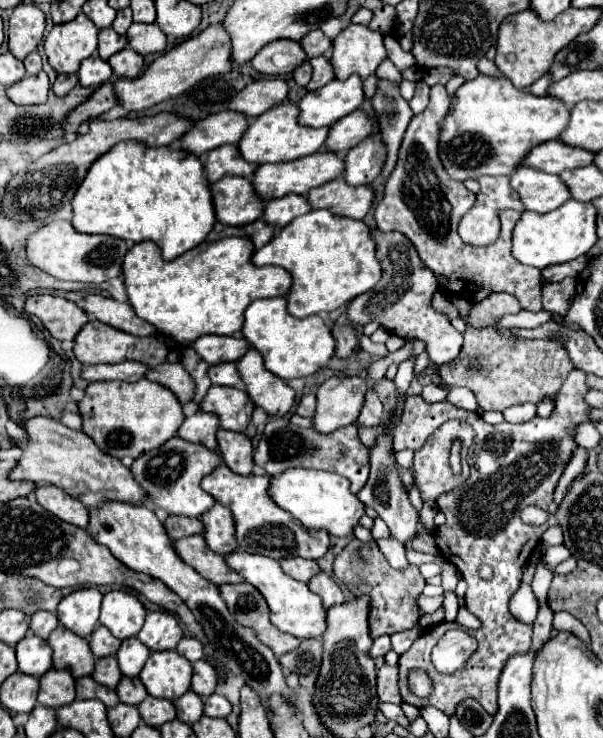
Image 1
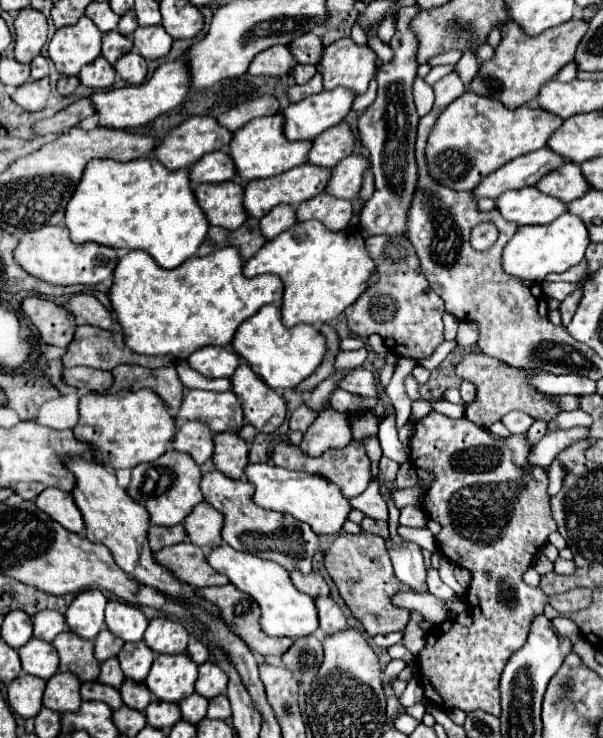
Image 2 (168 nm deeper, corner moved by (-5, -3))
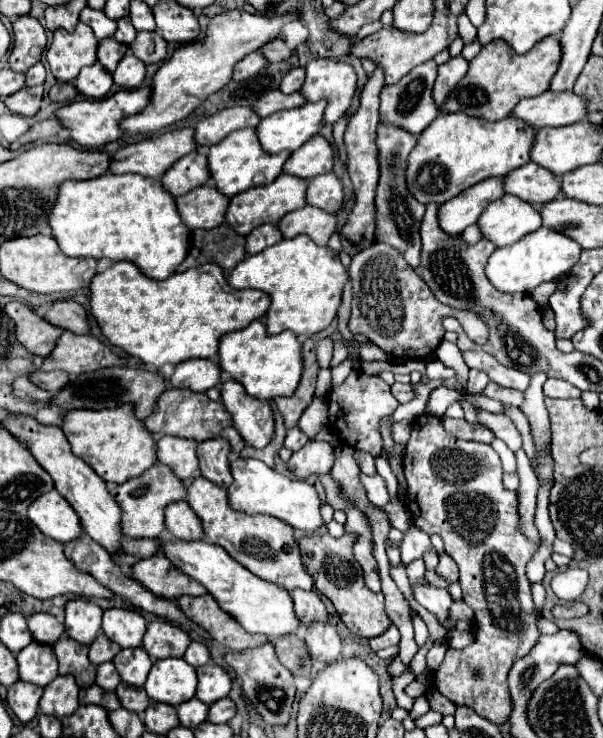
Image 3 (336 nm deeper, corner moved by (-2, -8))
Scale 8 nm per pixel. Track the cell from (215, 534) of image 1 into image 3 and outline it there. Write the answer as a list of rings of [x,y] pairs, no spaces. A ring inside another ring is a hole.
[[[180,500],[180,502],[170,502],[170,506],[166,506],[164,512],[166,520],[166,530],[180,538],[180,540],[200,540],[204,538],[202,532],[202,524],[198,520],[198,516],[194,514],[194,510],[188,506],[188,502]]]

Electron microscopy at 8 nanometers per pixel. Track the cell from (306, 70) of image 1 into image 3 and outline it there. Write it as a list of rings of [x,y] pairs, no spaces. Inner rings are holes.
[[[294,68],[282,78],[280,90],[286,94],[292,94],[292,92],[298,92],[302,88],[302,84],[304,84],[304,68]]]

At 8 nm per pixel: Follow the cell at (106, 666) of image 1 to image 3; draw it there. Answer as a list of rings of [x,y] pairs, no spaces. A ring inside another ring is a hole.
[[[104,662],[102,666],[98,666],[98,676],[96,676],[96,684],[104,690],[116,690],[116,686],[120,684],[120,676],[114,668],[112,662]]]

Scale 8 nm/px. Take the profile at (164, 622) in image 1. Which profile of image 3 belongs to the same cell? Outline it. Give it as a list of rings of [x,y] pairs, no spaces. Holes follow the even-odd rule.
[[[166,620],[150,622],[144,634],[144,650],[152,658],[172,658],[172,656],[182,658],[188,644],[190,644],[188,632]]]

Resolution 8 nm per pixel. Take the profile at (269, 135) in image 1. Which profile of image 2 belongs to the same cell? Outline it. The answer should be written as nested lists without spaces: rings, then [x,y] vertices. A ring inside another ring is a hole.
[[[277,113],[271,117],[253,119],[245,127],[241,127],[233,133],[233,141],[227,147],[227,153],[231,155],[231,159],[237,167],[237,175],[243,185],[253,179],[273,177],[273,175],[285,173],[297,165],[307,163],[307,153],[311,151],[313,141],[289,141],[283,131],[285,131],[285,117],[281,113]]]

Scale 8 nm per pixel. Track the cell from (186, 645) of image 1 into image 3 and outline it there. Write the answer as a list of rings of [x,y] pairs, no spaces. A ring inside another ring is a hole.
[[[192,642],[192,644],[188,646],[186,654],[184,654],[184,660],[186,660],[190,666],[194,666],[194,668],[204,666],[204,664],[210,662],[210,650],[208,650],[206,644],[202,644],[202,642]]]

